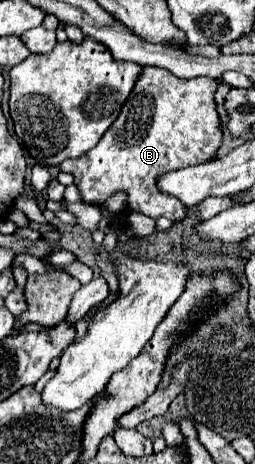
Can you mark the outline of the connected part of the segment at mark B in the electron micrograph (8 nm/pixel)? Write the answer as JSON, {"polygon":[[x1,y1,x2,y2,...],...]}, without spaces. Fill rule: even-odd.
{"polygon":[[144,68,120,116,106,130,96,148,76,160,64,160,60,170,74,176,74,186,80,190,80,198,86,204,102,206,112,194,126,192,124,212,140,212,154,220,164,216,172,222,182,222,188,206,160,192,156,182,166,172,206,164,216,158,216,150,222,144,214,102,216,90,216,80,182,80,164,72,164,68]]}

